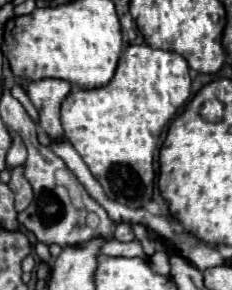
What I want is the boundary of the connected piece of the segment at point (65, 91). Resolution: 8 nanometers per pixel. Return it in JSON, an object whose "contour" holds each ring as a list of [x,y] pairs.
{"contour":[[[47,78],[47,80],[31,82],[27,92],[29,92],[33,106],[39,112],[39,126],[47,132],[47,136],[53,142],[61,142],[63,128],[59,122],[59,114],[61,114],[63,100],[71,94],[71,84],[63,80]]]}

